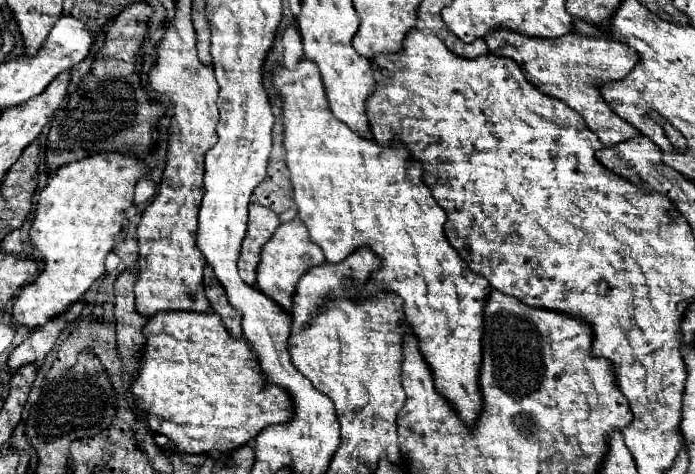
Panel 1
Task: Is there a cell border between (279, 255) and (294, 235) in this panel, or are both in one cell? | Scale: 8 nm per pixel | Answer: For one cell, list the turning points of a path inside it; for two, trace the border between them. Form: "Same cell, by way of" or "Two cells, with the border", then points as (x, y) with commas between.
Same cell, by way of (288, 246)

